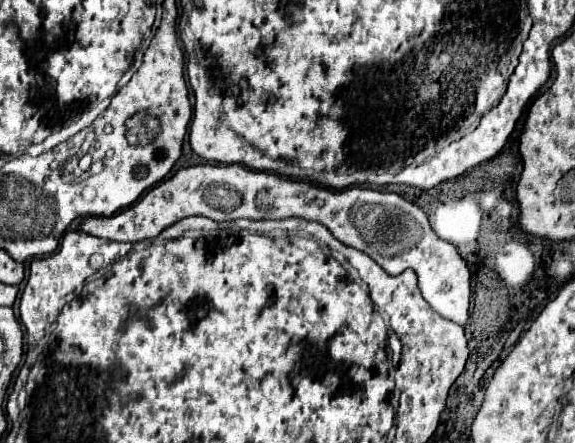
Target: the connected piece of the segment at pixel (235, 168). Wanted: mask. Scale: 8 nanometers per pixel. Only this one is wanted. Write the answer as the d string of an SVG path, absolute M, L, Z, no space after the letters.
M193 165L179 169L161 181L131 207L111 217L85 217L77 231L113 241L143 241L157 237L165 227L191 215L203 215L213 221L227 219L285 219L303 217L323 223L335 239L367 253L389 275L413 269L419 277L425 301L449 321L461 327L469 321L471 273L457 249L439 239L421 207L397 193L383 193L365 187L349 187L341 191L325 189L305 181L281 179L279 175L243 169L241 165Z

